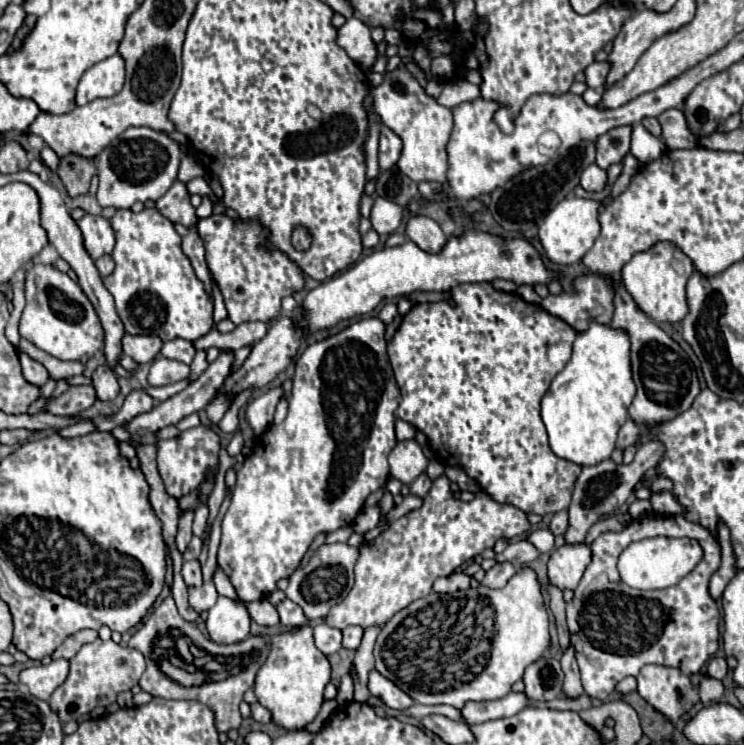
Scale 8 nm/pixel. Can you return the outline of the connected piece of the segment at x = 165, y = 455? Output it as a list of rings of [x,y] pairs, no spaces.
[[[206,426],[190,428],[182,432],[180,438],[174,438],[174,440],[160,440],[158,442],[158,470],[168,494],[172,494],[174,498],[180,498],[188,494],[190,490],[194,490],[196,486],[200,486],[202,480],[206,478],[206,470],[218,468],[218,452],[220,452],[220,440]]]

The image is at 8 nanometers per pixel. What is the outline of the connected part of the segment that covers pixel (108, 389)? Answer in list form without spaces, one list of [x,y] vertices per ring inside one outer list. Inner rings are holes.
[[[102,364],[92,374],[92,386],[96,390],[98,400],[114,400],[118,396],[118,380],[108,364]]]

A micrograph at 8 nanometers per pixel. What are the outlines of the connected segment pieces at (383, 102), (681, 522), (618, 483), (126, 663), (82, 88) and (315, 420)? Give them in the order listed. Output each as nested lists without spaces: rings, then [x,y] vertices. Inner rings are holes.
[[[396,68],[392,74],[384,74],[382,86],[372,88],[372,94],[374,110],[382,124],[394,130],[404,142],[398,168],[414,182],[444,182],[448,170],[446,142],[454,128],[450,108],[444,108],[436,104],[434,98],[426,96],[422,86],[404,68]]]
[[[682,514],[638,518],[622,532],[606,532],[592,542],[592,564],[586,568],[572,602],[566,606],[582,686],[590,698],[606,700],[622,678],[638,676],[646,664],[678,668],[686,676],[702,670],[716,654],[720,638],[720,610],[708,594],[708,580],[718,570],[720,558],[722,550],[712,532],[696,522],[686,522]],[[654,536],[688,536],[698,540],[704,550],[702,568],[694,568],[674,588],[650,592],[628,588],[616,570],[618,556],[628,544]]]
[[[650,438],[638,448],[634,462],[628,466],[626,464],[614,464],[612,460],[606,460],[606,462],[600,462],[596,466],[582,468],[580,476],[576,478],[576,484],[572,490],[572,502],[568,508],[570,526],[564,534],[566,542],[572,542],[572,544],[584,542],[590,526],[596,520],[600,520],[602,514],[612,514],[614,510],[618,510],[628,500],[628,496],[634,492],[634,484],[640,480],[640,476],[658,464],[658,458],[662,458],[662,446],[658,446],[658,442],[654,442],[654,438]]]
[[[96,638],[92,644],[84,644],[82,650],[70,660],[70,674],[66,682],[52,694],[50,708],[58,714],[60,722],[78,720],[82,714],[92,712],[96,706],[108,706],[116,700],[118,692],[130,690],[144,674],[144,656],[134,648],[122,648],[112,640],[102,642]]]
[[[114,54],[84,72],[76,90],[76,104],[84,106],[96,98],[110,98],[124,86],[124,60]]]
[[[362,318],[334,336],[310,344],[296,362],[288,416],[256,440],[252,454],[238,470],[230,508],[222,520],[218,564],[244,602],[274,592],[276,582],[300,566],[318,534],[350,526],[364,500],[386,484],[388,454],[396,446],[394,410],[400,402],[400,390],[388,362],[384,332],[386,326],[380,318]]]

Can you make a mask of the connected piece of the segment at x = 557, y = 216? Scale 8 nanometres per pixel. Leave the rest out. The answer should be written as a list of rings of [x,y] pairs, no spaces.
[[[570,196],[566,200],[562,200],[542,222],[540,226],[540,242],[542,248],[548,256],[550,262],[554,264],[574,264],[580,262],[582,256],[592,248],[594,240],[600,234],[600,222],[598,222],[598,202],[596,200],[584,200],[584,198],[576,198]]]

